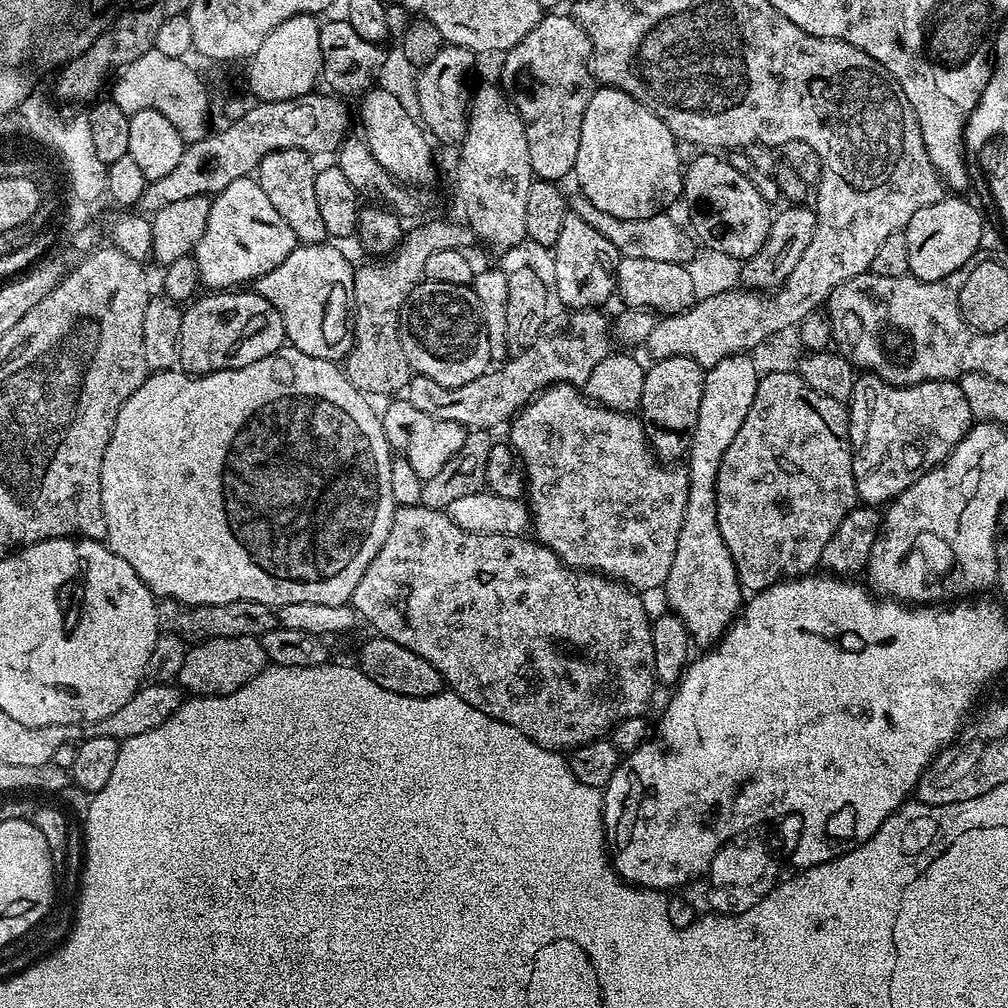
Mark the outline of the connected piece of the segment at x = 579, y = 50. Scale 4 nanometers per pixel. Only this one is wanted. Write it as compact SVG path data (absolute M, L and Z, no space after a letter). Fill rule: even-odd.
M548 14L541 19L538 26L534 26L534 30L530 30L530 34L526 34L526 38L522 38L522 42L518 46L514 46L509 52L503 53L504 69L500 72L499 83L508 98L518 110L518 114L524 119L526 126L526 142L530 146L530 166L532 167L532 175L537 180L551 180L560 182L563 176L571 177L576 170L576 159L578 158L578 142L582 138L582 118L586 114L586 106L590 106L590 98L594 91L594 77L592 75L592 43L586 34L586 30L582 30L582 26L571 15L568 16L552 16L556 14Z

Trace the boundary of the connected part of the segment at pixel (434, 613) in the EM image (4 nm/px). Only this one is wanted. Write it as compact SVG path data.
M423 504L397 507L390 534L378 550L378 554L366 566L362 582L354 590L351 605L356 609L361 621L369 620L379 635L407 646L414 654L422 654L438 674L442 674L445 685L456 692L470 706L498 718L526 734L535 744L553 750L573 750L581 744L599 740L611 733L612 727L626 718L641 715L644 707L652 700L652 691L658 688L654 670L654 642L652 641L652 620L640 601L641 593L621 584L601 573L591 570L570 568L544 544L523 535L503 536L502 534L471 533L464 530L448 516L447 511L439 508L425 508Z

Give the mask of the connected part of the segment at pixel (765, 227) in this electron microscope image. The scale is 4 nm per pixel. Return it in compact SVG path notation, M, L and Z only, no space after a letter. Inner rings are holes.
M700 154L683 173L683 199L700 207L694 236L705 248L713 248L741 262L748 260L766 242L770 234L773 213L768 212L769 201L754 190L746 174L739 173L728 158L720 154ZM720 156L723 156L720 157Z

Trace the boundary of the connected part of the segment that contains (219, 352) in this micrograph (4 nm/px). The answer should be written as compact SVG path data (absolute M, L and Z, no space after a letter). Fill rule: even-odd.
M216 290L204 295L183 309L178 363L183 371L205 376L218 370L250 366L285 347L278 310L255 290Z

